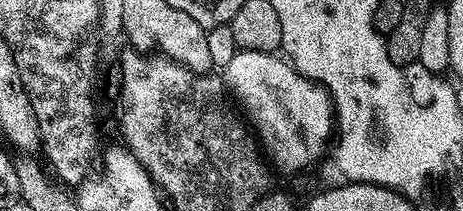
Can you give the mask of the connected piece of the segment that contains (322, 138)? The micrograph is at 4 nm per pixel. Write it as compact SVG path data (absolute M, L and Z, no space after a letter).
M239 50L236 56L232 56L232 64L224 67L224 82L232 91L233 97L235 94L242 101L241 109L249 125L256 131L256 137L265 157L275 167L278 165L282 170L298 170L301 166L312 165L322 153L324 155L327 153L332 132L333 106L330 103L330 96L317 83L299 74L285 57L277 53L265 54Z

